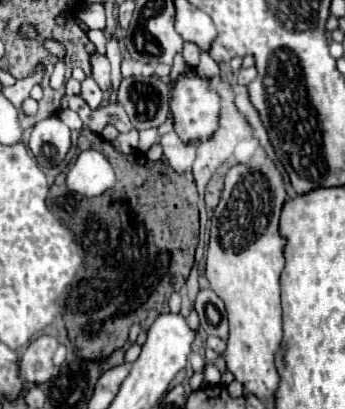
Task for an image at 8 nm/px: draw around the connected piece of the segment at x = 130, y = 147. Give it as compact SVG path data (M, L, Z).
M131 130L129 134L119 134L115 140L113 140L113 146L127 154L127 152L133 152L137 148L137 142L139 142L139 132L137 130Z

